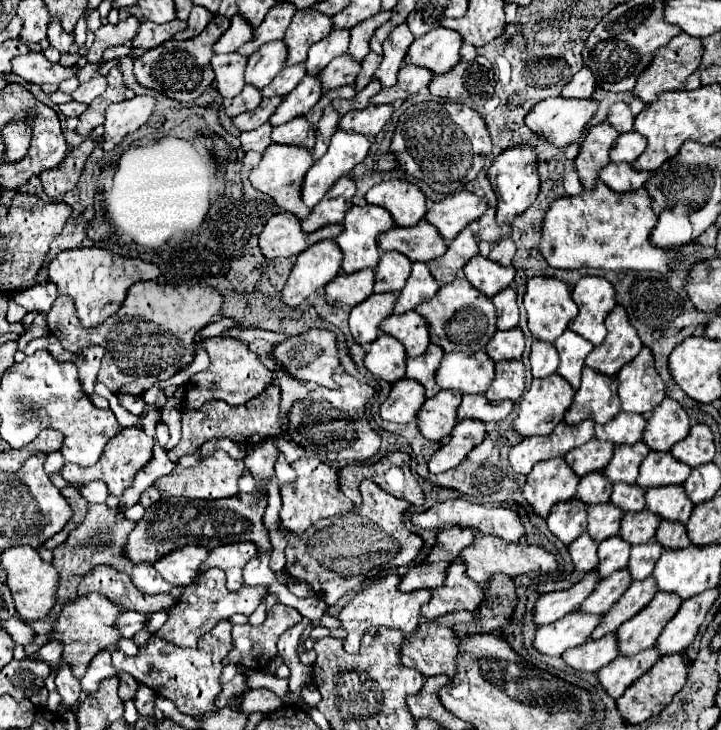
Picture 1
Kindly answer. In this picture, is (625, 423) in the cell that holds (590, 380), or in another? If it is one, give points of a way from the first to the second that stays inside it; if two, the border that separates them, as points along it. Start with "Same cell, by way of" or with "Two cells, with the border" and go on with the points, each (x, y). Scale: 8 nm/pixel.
Two cells, with the border (595, 423), (606, 424), (606, 422), (610, 422), (610, 420), (613, 420), (621, 411)

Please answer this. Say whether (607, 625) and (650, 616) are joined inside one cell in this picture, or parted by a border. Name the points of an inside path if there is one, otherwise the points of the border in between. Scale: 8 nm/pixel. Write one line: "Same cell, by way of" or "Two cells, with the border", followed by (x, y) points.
Two cells, with the border (615, 633), (626, 620), (637, 616), (638, 612), (641, 612), (650, 603), (650, 600), (654, 598), (657, 591)

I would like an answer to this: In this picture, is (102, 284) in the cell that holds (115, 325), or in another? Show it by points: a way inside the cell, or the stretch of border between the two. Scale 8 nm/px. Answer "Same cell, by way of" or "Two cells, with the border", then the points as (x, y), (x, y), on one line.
Two cells, with the border (87, 327), (103, 324), (110, 316), (117, 314), (120, 306), (122, 306), (122, 302), (126, 299), (130, 286), (132, 286)

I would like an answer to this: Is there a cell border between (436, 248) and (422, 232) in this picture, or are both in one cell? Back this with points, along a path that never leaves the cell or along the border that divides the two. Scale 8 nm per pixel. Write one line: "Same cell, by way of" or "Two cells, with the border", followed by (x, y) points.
Same cell, by way of (434, 238)

